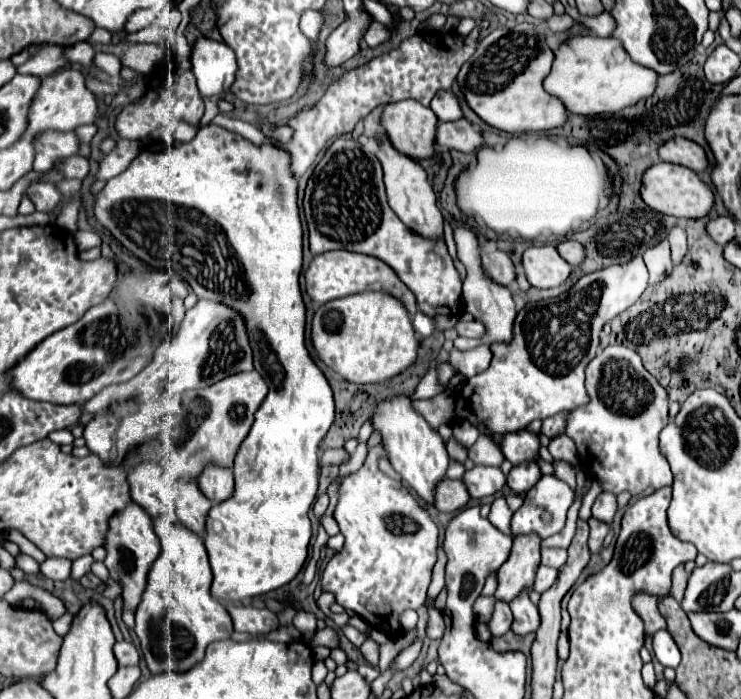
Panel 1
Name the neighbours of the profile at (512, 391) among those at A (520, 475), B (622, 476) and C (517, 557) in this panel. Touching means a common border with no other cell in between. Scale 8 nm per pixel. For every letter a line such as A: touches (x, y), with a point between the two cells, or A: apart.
A: apart
B: touches (584, 387)
C: apart

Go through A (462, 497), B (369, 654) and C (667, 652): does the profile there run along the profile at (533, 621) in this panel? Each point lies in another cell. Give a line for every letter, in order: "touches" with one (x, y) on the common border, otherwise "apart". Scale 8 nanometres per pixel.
A: apart
B: apart
C: apart

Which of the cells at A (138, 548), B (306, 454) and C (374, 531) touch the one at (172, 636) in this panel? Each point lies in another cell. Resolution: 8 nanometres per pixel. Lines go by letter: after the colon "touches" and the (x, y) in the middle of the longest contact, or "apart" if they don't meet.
A: touches (151, 564)
B: touches (211, 572)
C: apart

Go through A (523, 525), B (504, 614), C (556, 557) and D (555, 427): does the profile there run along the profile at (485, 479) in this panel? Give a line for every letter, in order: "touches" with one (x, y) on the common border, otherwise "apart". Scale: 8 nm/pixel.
A: apart
B: apart
C: apart
D: apart

